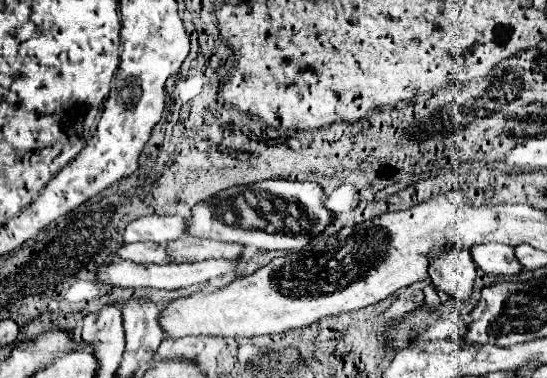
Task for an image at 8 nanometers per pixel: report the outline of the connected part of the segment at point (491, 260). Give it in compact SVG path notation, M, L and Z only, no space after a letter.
M491 242L491 244L473 246L471 256L473 256L473 262L477 264L477 268L481 268L485 274L513 278L523 272L523 266L515 258L515 250L505 244Z

